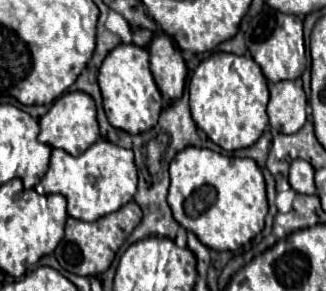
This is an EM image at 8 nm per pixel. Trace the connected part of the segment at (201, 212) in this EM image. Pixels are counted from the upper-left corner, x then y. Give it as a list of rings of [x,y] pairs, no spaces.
[[[185,147],[171,161],[169,175],[171,175],[171,185],[169,185],[167,201],[173,211],[173,217],[179,221],[181,227],[195,233],[197,239],[205,247],[215,249],[215,251],[235,251],[263,231],[269,203],[267,203],[263,173],[253,159],[229,157],[229,155],[223,155],[205,147]]]

